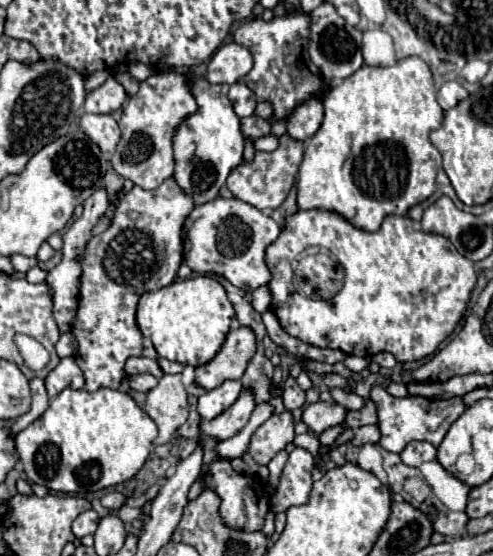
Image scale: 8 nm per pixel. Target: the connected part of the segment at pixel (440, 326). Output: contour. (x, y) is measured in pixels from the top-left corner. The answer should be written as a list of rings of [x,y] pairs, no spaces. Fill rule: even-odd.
[[[299,210],[287,218],[281,236],[267,248],[267,266],[273,274],[269,282],[273,292],[271,310],[277,314],[287,334],[311,346],[337,348],[363,358],[371,358],[379,352],[391,352],[397,362],[415,362],[431,356],[463,318],[471,290],[477,284],[473,262],[461,256],[445,236],[423,232],[405,216],[387,216],[377,232],[363,232],[335,212]],[[309,246],[329,248],[345,268],[345,284],[331,300],[311,300],[307,296],[299,296],[293,286],[291,260]]]

